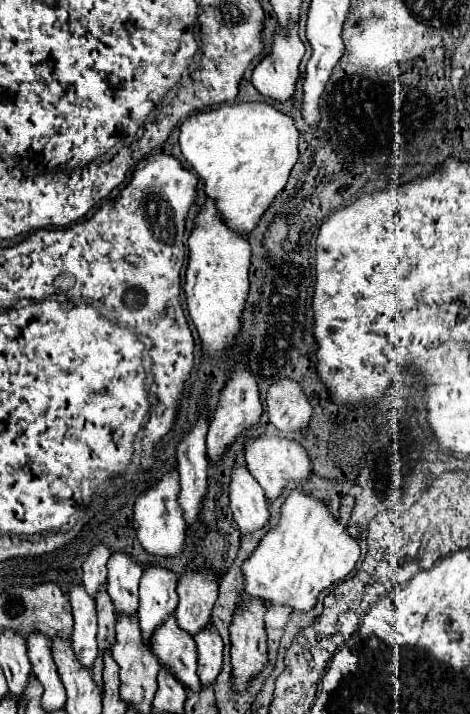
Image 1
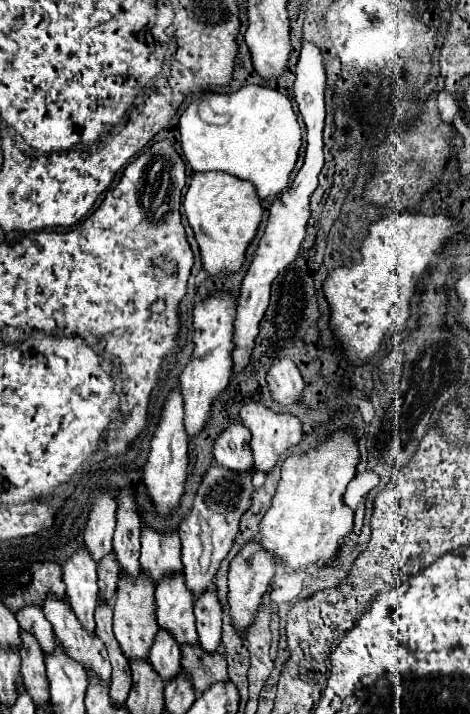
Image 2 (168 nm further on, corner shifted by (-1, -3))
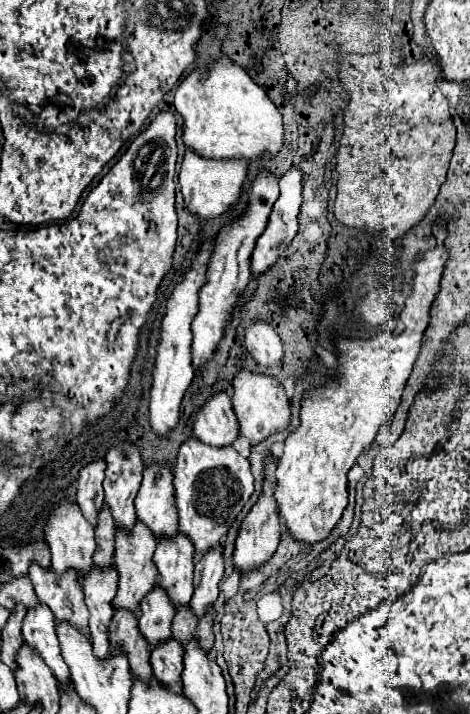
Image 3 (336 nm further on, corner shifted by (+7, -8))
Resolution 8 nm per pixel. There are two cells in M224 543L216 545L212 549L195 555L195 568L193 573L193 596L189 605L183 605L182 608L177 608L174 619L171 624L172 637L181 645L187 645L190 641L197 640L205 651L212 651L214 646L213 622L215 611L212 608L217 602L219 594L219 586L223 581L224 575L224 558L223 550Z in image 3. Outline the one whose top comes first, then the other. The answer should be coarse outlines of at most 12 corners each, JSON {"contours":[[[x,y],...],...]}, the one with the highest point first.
{"contours":[[[224,543],[195,555],[197,618],[217,602],[224,575]],[[189,605],[177,608],[172,637],[181,645],[197,640],[214,646],[215,611],[195,617]]]}

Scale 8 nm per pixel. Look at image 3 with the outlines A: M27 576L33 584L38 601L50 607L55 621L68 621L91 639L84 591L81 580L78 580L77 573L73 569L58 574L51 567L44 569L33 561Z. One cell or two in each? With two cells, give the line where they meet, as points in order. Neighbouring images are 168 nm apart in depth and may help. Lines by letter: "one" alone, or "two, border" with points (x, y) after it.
A: one

